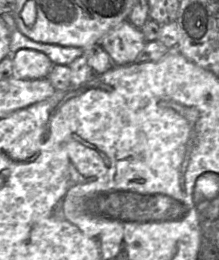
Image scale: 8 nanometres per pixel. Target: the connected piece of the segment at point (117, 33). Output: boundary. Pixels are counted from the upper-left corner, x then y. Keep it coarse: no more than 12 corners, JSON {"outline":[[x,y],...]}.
{"outline":[[125,20],[100,40],[114,66],[135,63],[146,42]]}

